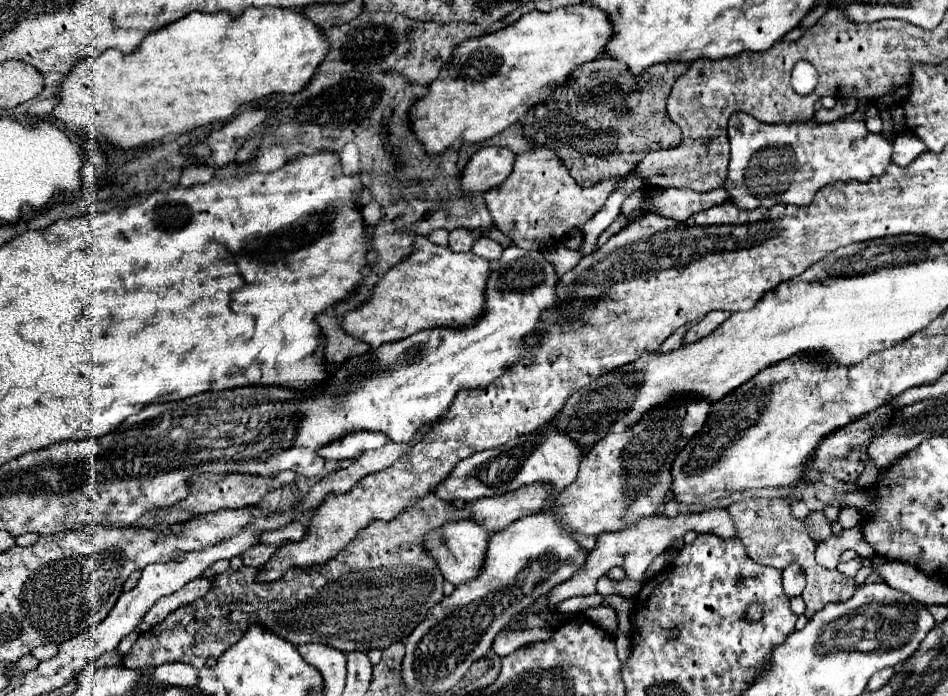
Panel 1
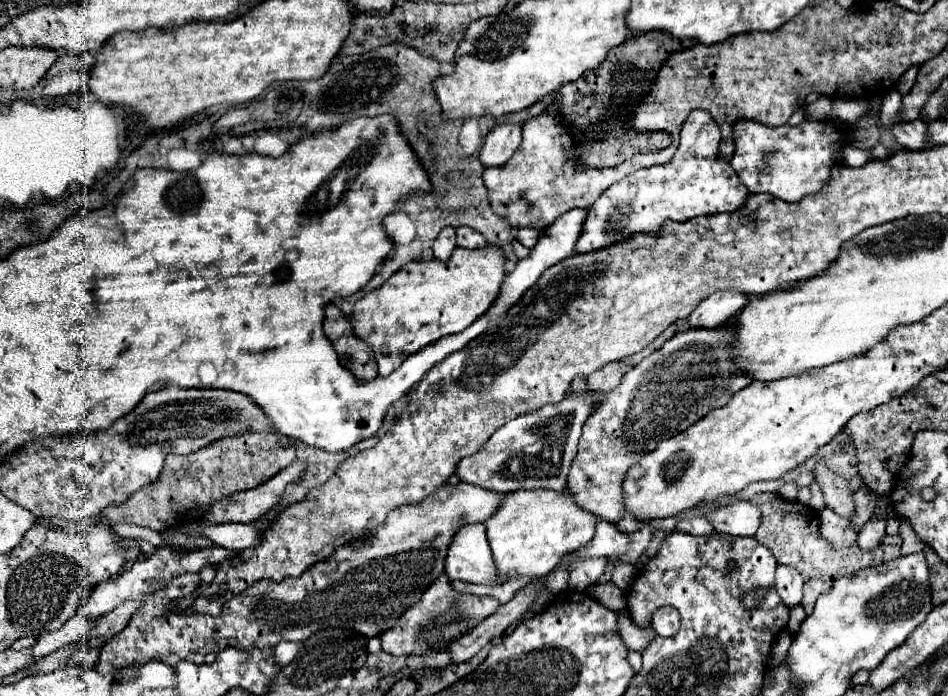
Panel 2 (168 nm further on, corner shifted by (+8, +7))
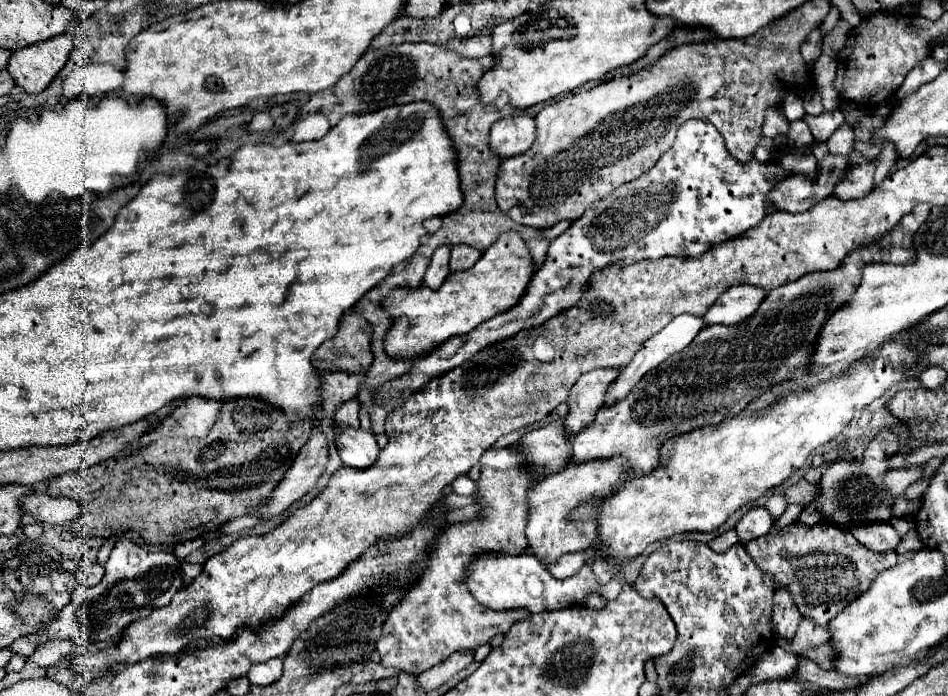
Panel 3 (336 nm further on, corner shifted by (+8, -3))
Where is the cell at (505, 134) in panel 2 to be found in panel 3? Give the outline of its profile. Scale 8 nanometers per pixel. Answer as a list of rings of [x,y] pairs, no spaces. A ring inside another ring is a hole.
[[[516,115],[500,119],[492,125],[490,131],[490,149],[496,157],[508,159],[520,155],[530,149],[536,133],[534,117],[530,115]]]

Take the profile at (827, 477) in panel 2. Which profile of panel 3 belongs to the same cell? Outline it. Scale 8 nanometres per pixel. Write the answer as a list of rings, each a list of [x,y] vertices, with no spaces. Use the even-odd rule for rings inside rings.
[[[852,523],[850,533],[872,551],[896,549],[900,541],[900,535],[892,529],[890,523]]]

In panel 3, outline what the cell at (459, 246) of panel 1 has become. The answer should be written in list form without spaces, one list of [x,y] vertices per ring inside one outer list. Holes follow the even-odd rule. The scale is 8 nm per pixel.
[[[442,245],[434,251],[432,261],[428,265],[428,271],[424,275],[424,285],[430,289],[438,289],[442,281],[448,277],[448,261],[450,261],[450,245]]]

